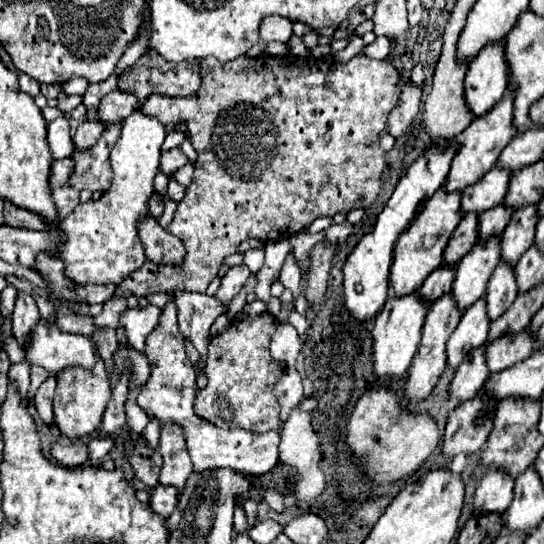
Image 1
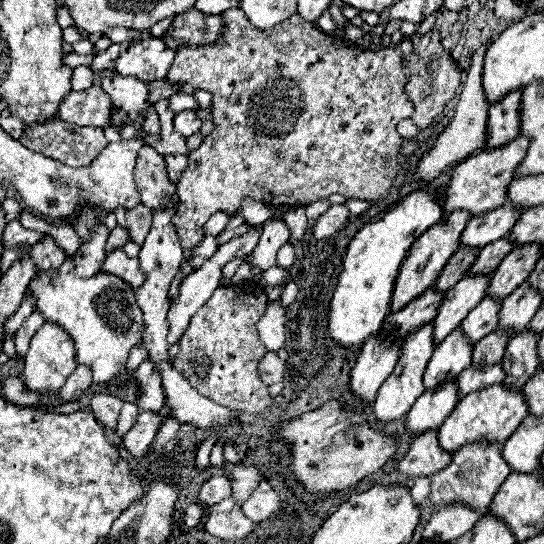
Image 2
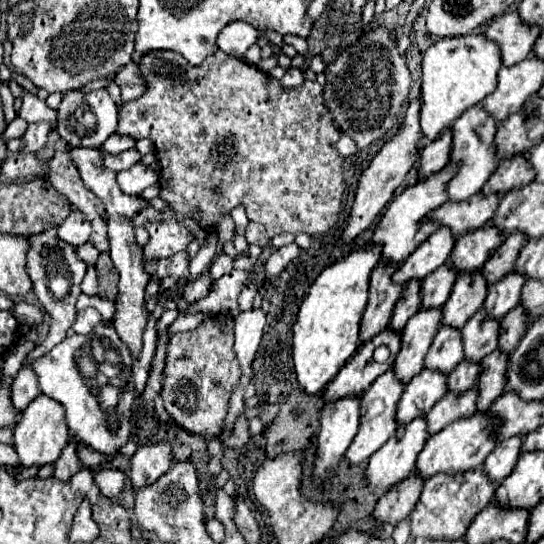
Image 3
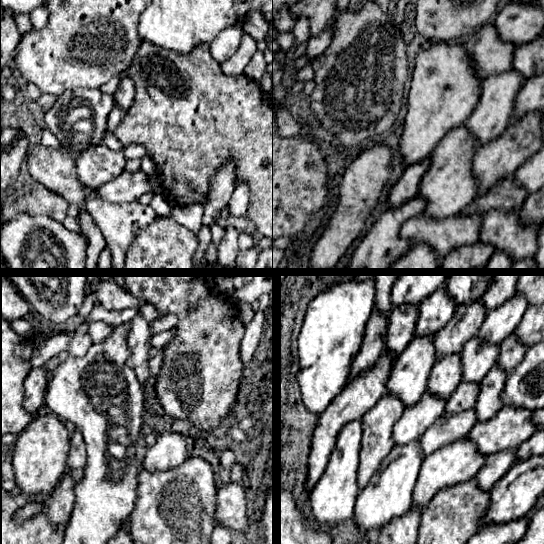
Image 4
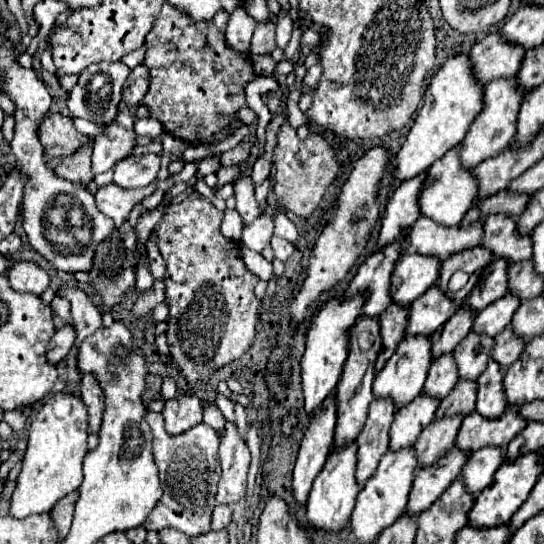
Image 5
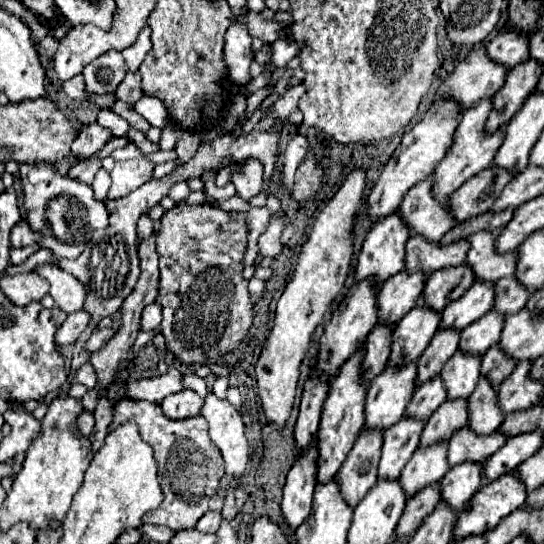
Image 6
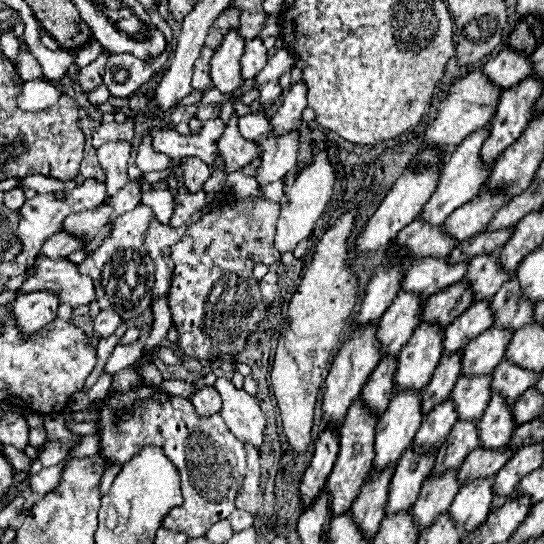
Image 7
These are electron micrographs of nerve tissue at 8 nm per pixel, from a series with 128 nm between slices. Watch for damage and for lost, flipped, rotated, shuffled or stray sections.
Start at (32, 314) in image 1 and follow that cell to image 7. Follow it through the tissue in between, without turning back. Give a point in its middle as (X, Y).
(13, 429)

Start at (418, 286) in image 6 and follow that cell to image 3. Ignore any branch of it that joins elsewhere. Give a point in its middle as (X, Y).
(434, 252)

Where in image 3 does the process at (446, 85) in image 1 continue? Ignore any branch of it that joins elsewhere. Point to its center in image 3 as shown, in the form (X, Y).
(386, 171)

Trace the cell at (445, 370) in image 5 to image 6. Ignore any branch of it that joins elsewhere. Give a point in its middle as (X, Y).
(427, 399)

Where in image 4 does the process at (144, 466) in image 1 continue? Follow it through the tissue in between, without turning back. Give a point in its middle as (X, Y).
(78, 454)

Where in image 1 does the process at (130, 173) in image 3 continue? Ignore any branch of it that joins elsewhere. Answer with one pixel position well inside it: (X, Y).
(172, 160)

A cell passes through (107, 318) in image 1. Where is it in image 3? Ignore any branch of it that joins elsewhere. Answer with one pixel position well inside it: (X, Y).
(89, 287)

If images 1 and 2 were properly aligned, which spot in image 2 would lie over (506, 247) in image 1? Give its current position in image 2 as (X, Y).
(517, 264)

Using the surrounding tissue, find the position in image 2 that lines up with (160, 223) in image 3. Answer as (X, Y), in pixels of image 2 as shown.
(200, 176)

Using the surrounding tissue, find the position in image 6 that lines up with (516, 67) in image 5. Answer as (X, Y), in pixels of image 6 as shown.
(516, 67)

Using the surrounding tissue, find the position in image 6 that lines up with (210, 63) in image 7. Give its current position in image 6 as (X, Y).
(194, 56)

